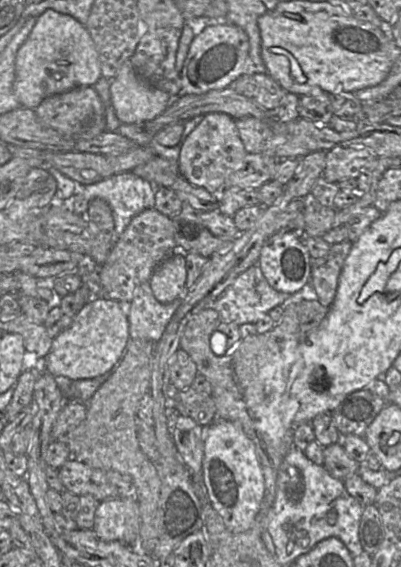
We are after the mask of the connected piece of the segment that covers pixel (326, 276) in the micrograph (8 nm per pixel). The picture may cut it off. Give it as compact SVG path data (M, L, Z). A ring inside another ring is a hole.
M350 240L332 244L326 255L312 260L310 284L317 299L326 307L334 301L338 279L352 244Z

